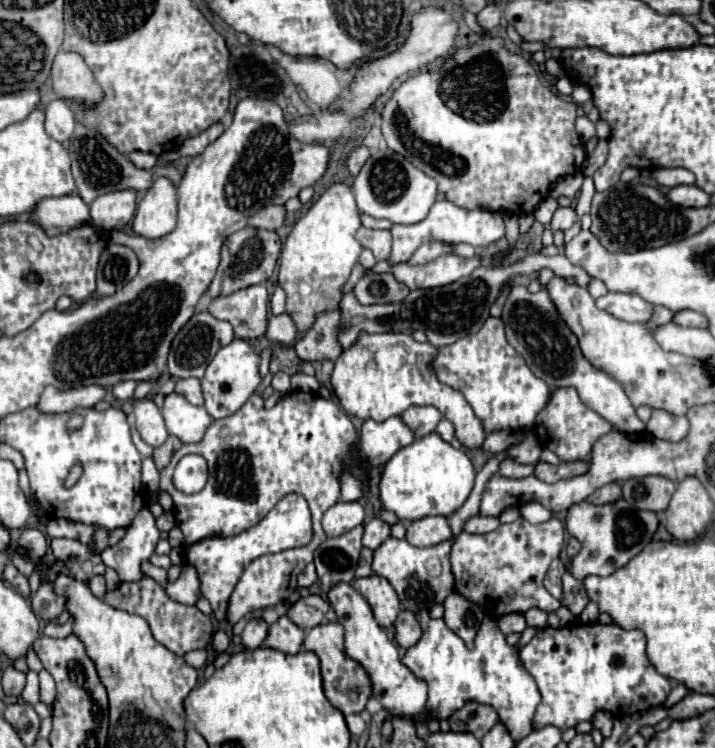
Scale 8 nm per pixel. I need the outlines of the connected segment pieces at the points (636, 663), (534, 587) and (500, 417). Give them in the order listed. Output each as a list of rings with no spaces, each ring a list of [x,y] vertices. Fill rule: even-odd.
[[[571,624],[567,628],[545,628],[539,630],[533,640],[519,652],[521,666],[533,676],[539,692],[541,702],[537,706],[533,728],[541,730],[545,726],[555,726],[561,732],[567,728],[575,728],[583,720],[593,720],[595,712],[605,710],[611,712],[615,718],[629,716],[635,712],[645,712],[655,706],[663,706],[667,694],[671,692],[669,678],[661,676],[649,662],[645,654],[645,634],[641,630],[623,630],[615,624],[601,626],[601,624]]]
[[[517,518],[515,522],[501,524],[495,532],[483,536],[461,532],[451,550],[455,592],[473,604],[479,604],[483,610],[489,610],[495,620],[513,612],[525,614],[529,608],[555,612],[561,602],[545,590],[543,578],[553,558],[559,556],[563,542],[563,524],[557,518],[543,524],[531,524]]]
[[[493,316],[485,320],[479,332],[437,348],[431,368],[441,384],[465,396],[475,416],[483,422],[485,432],[521,432],[533,428],[537,414],[545,408],[551,394],[551,388],[529,370],[523,356],[509,344],[503,320]]]

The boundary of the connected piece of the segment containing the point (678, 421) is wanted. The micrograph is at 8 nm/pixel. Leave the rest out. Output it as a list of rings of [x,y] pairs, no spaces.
[[[653,410],[651,420],[647,422],[647,432],[661,440],[679,442],[689,434],[689,420],[687,416],[673,416],[665,410]]]

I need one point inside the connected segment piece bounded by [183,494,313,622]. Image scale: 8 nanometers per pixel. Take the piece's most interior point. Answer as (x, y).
(219, 560)

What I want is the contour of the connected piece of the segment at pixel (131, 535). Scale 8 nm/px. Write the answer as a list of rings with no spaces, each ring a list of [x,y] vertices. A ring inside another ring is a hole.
[[[145,506],[135,516],[123,540],[101,552],[101,560],[105,562],[105,566],[111,566],[121,580],[139,580],[143,576],[141,562],[145,562],[153,554],[157,540],[159,530],[155,517]]]

